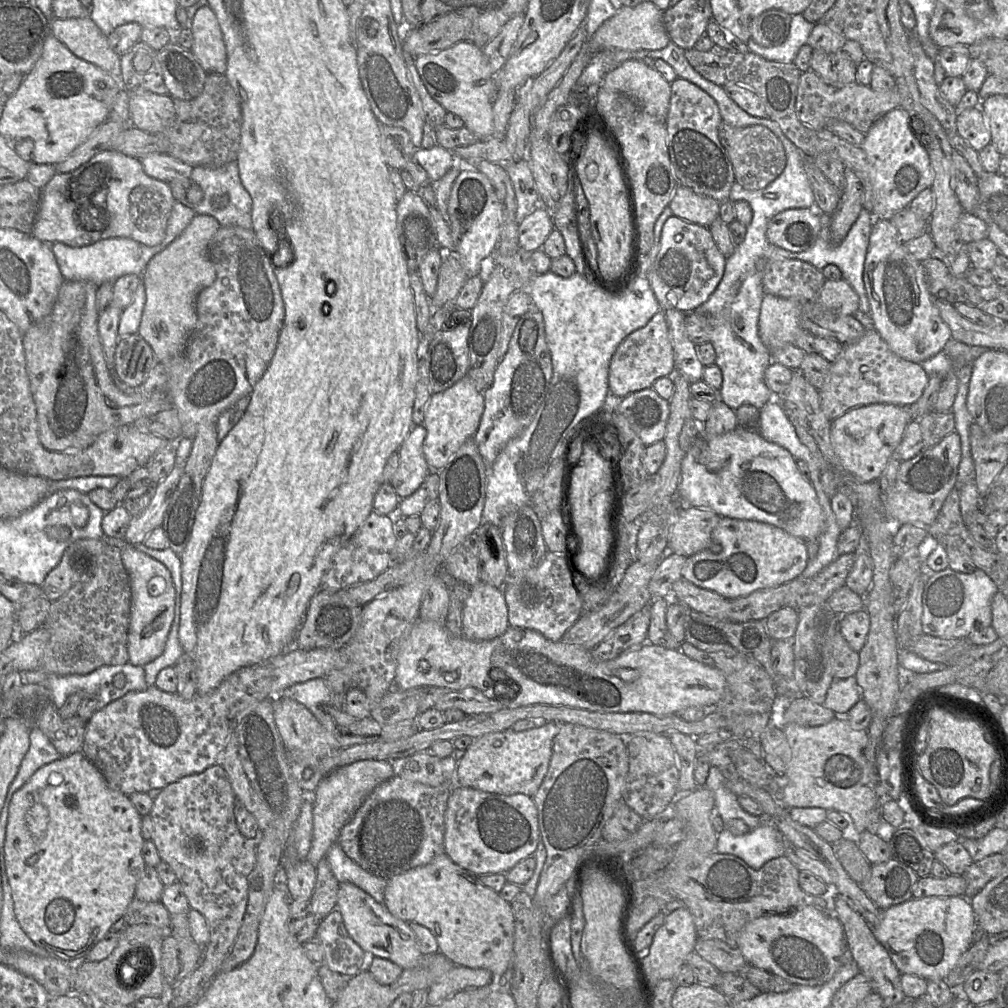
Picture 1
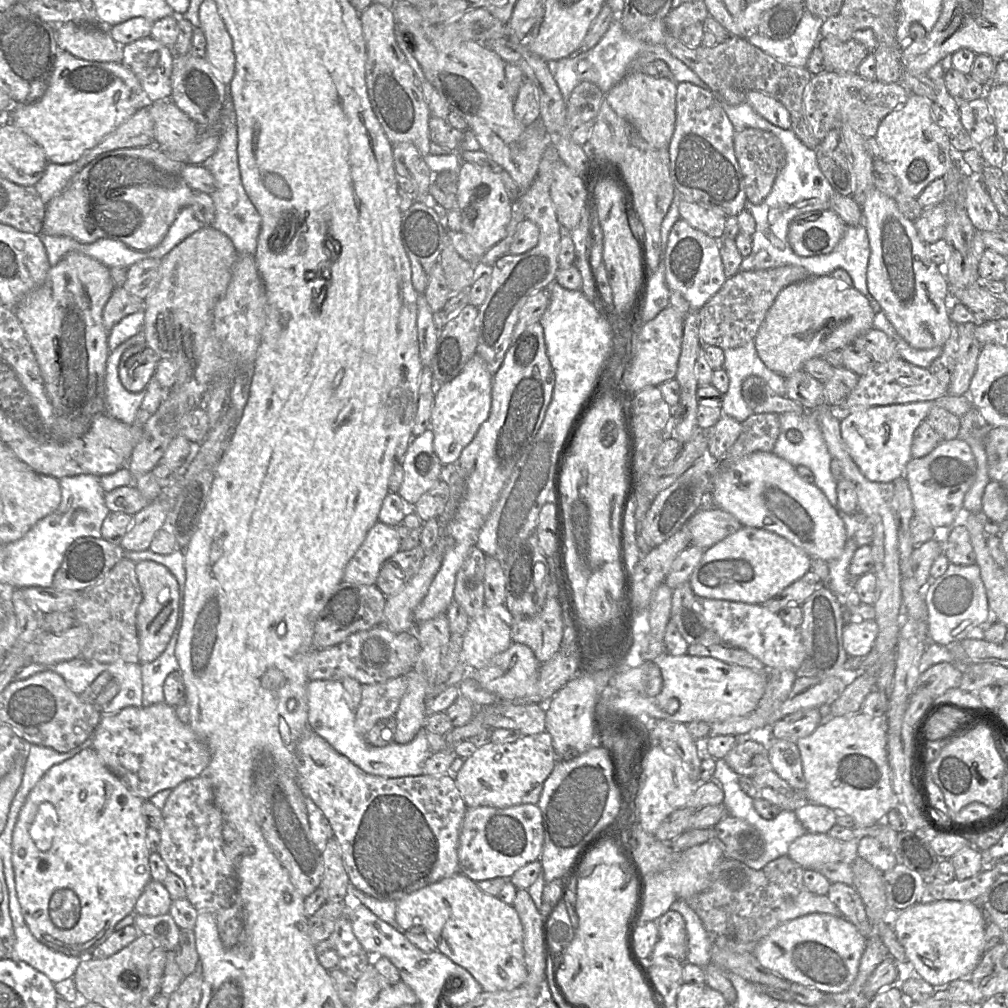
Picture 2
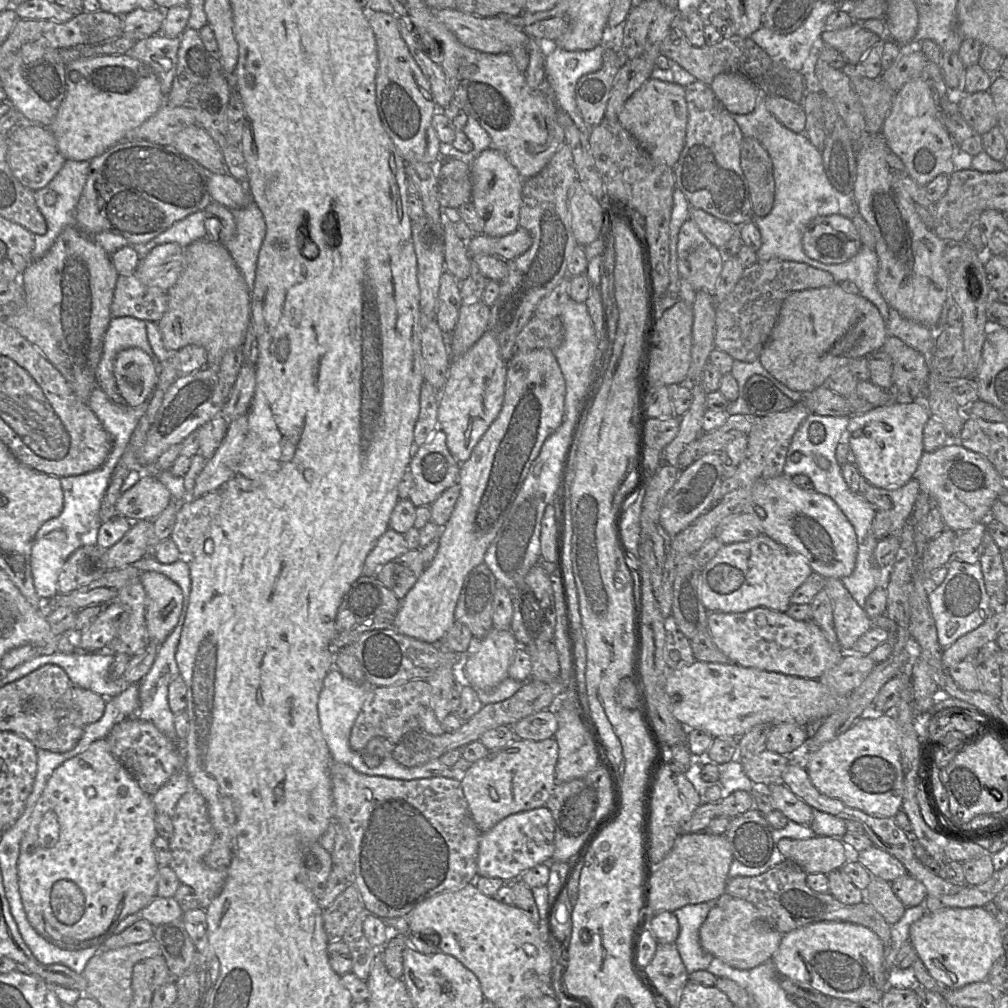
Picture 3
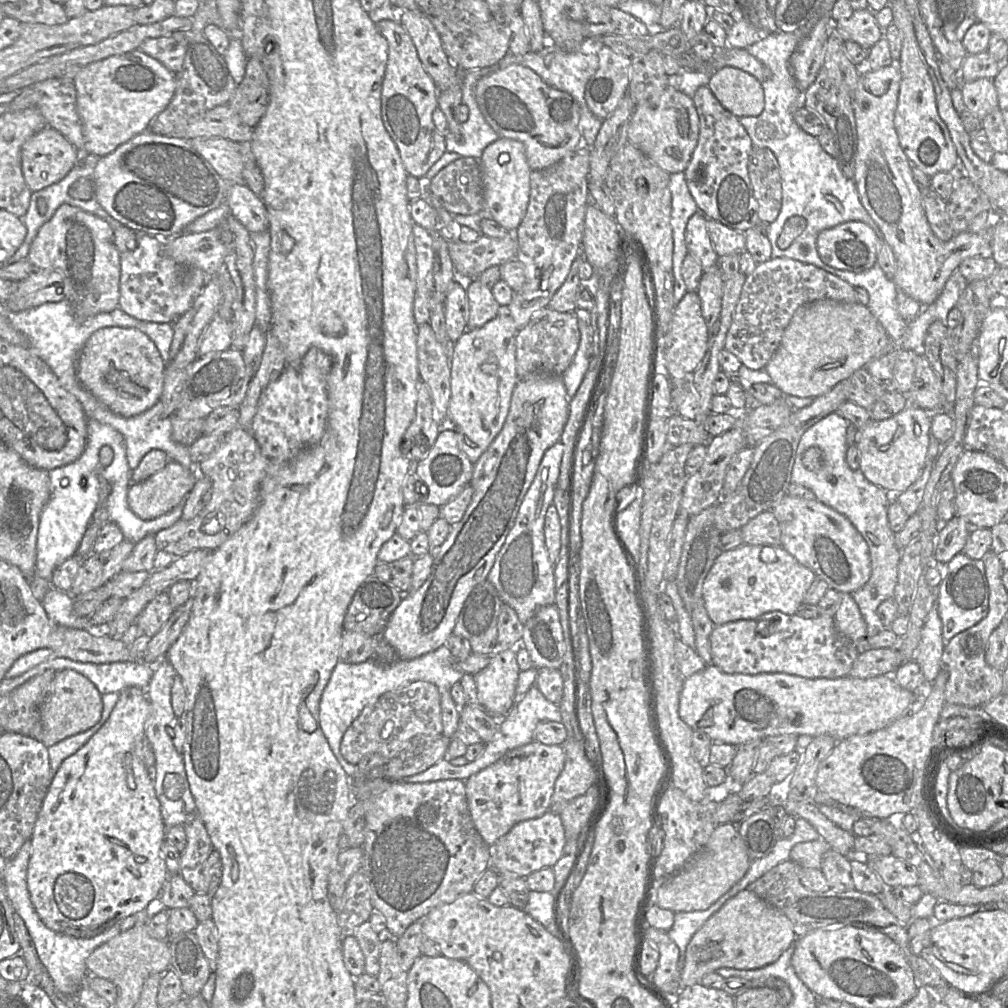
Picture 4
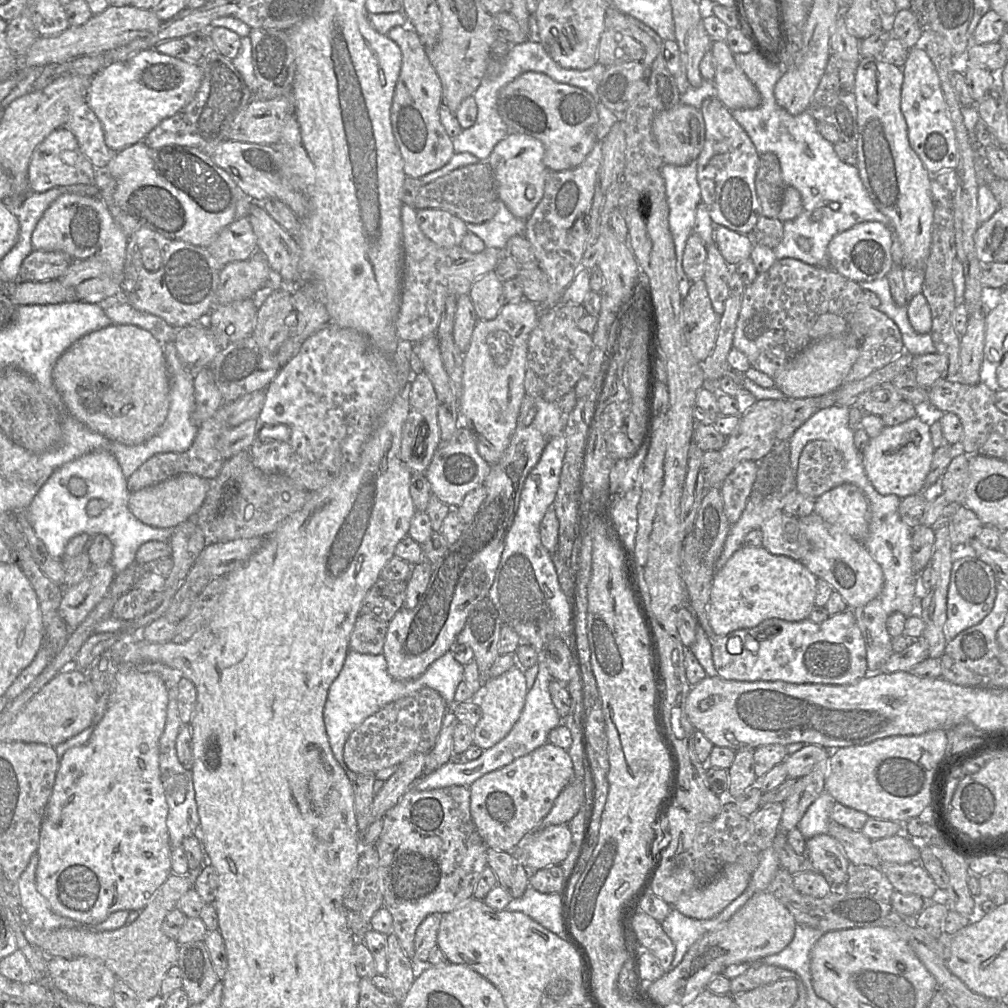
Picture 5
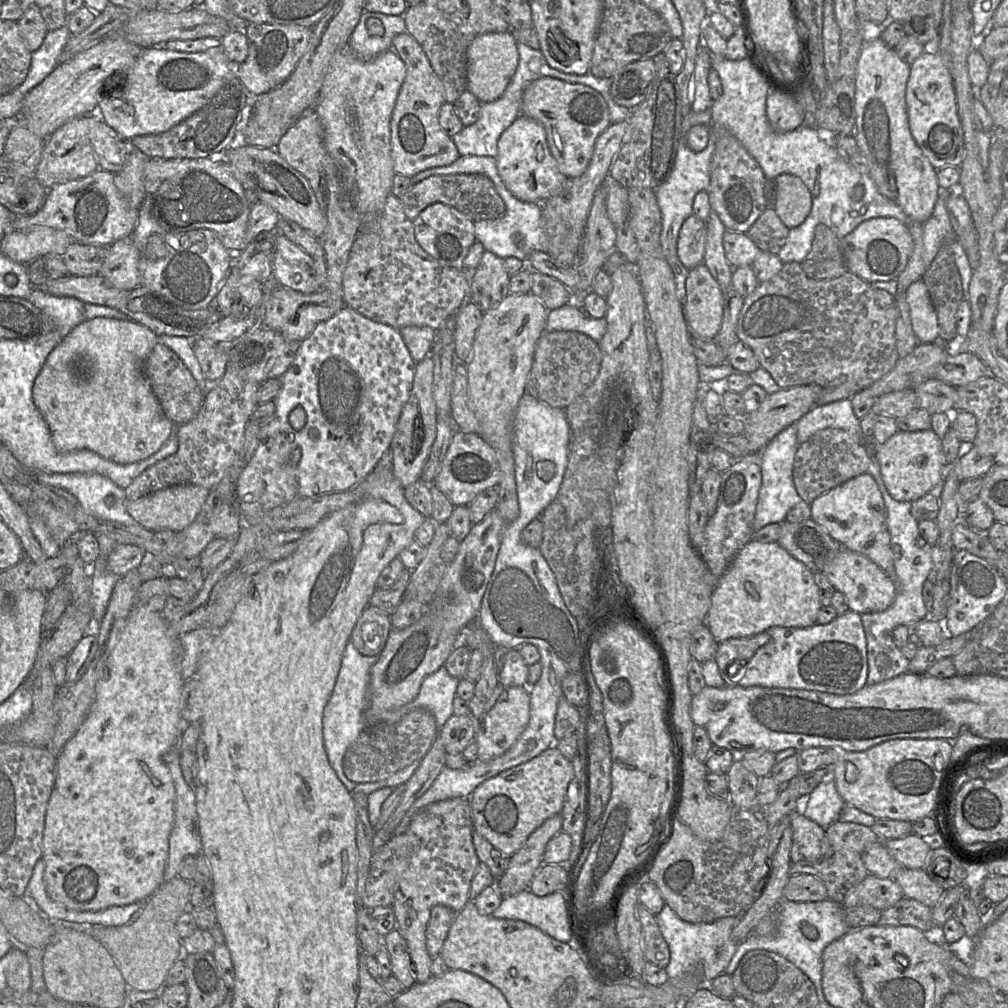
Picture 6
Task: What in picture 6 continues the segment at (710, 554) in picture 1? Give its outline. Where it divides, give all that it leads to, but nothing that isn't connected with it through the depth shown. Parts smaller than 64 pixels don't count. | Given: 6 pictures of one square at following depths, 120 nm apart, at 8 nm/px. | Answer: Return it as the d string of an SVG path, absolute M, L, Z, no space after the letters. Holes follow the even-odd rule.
M751 540L735 556L726 572L718 580L706 618L706 624L714 639L720 643L731 638L749 637L775 626L806 628L817 623L822 607L818 586L812 572L794 558L777 542L762 543Z

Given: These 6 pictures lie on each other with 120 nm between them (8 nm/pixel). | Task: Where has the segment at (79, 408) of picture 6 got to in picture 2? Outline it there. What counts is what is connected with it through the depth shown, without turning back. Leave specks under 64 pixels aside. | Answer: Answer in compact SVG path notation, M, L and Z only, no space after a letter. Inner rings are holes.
M134 345L124 351L119 362L119 380L123 387L138 393L146 388L154 374L158 356L147 345Z

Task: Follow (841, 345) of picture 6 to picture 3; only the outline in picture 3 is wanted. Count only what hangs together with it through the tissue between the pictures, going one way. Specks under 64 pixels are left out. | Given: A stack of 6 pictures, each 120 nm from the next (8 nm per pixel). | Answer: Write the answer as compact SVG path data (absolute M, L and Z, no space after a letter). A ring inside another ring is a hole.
M771 259L756 262L744 271L727 297L715 304L714 345L735 360L753 362L774 328L783 301L793 292L828 287L835 284L834 277L805 263Z

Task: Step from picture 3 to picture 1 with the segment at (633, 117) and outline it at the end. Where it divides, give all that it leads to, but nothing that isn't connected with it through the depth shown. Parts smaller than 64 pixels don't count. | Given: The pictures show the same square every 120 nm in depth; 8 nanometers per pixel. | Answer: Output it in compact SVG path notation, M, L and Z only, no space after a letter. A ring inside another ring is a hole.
M631 59L621 63L605 75L601 87L633 97L648 114L666 124L671 84L642 60Z

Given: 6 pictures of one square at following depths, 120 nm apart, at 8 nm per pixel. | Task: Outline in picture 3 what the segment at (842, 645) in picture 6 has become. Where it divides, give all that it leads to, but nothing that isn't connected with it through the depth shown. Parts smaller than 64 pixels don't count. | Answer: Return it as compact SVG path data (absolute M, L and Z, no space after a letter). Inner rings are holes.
M764 607L740 613L709 612L707 626L713 642L731 663L768 672L819 679L848 653L832 645L812 620L794 620L785 612Z

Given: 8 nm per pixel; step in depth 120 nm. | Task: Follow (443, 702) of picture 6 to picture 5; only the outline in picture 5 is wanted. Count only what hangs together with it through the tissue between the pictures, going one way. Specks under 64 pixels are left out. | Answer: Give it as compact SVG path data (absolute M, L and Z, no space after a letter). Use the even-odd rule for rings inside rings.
M451 651L435 660L418 678L399 682L399 687L431 688L437 691L449 708L455 701L458 685L463 681L464 666L458 663Z

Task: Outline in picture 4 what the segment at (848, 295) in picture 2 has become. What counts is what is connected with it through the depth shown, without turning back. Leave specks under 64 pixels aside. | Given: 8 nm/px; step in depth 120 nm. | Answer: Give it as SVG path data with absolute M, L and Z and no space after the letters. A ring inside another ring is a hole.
M830 299L800 306L787 325L779 348L764 370L784 394L815 398L829 392L838 383L863 368L885 350L892 350L892 339L861 303L844 303Z

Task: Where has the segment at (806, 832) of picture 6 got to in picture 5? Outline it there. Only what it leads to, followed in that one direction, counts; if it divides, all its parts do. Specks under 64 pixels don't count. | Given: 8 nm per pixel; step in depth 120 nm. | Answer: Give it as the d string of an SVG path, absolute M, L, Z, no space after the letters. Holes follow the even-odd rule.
M819 834L807 839L805 854L813 868L834 888L844 886L852 866L833 837Z

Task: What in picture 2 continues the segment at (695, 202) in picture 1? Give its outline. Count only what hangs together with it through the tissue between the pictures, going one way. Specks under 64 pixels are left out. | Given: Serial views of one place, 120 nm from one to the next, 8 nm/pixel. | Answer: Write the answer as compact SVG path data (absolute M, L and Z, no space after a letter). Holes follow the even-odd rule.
M682 199L678 203L680 218L708 236L719 240L724 236L725 216L695 202Z

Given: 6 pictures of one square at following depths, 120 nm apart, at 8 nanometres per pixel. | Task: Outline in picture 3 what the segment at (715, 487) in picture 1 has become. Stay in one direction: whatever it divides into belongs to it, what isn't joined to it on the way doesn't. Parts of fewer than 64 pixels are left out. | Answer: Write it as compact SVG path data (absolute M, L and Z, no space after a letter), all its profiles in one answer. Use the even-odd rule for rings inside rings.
M782 474L754 486L752 509L753 512L750 514L760 520L762 534L802 555L813 572L824 578L842 579L854 571L858 551L856 533L847 517L829 496L814 489L812 491L801 489L793 483L792 478Z

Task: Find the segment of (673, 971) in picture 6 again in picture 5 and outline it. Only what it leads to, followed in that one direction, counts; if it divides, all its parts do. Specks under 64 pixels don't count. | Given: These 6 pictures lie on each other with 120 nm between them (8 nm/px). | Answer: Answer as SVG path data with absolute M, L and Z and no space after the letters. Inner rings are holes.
M748 885L745 891L722 912L707 920L687 917L672 907L669 915L661 922L664 932L675 946L671 969L676 968L680 964L686 952L699 938L706 932L717 929L723 922L728 921L754 893L754 890Z

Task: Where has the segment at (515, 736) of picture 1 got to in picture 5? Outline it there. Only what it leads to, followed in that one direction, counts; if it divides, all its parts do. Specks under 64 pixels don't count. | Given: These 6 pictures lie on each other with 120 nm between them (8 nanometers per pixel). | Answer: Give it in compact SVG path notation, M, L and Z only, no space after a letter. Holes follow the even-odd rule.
M546 742L531 753L483 775L471 784L472 820L488 848L513 852L525 835L539 827L562 790L574 779L573 763L567 751Z

